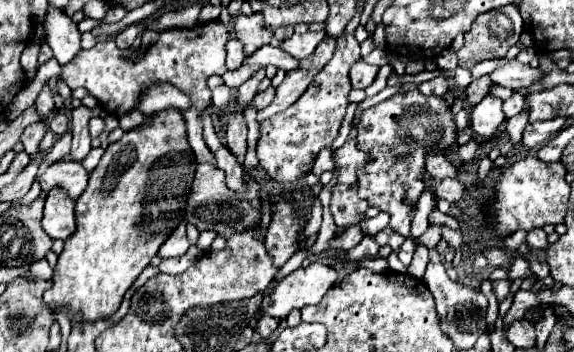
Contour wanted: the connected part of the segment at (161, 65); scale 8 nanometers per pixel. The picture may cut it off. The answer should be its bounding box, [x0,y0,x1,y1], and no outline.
[62,22,230,162]

